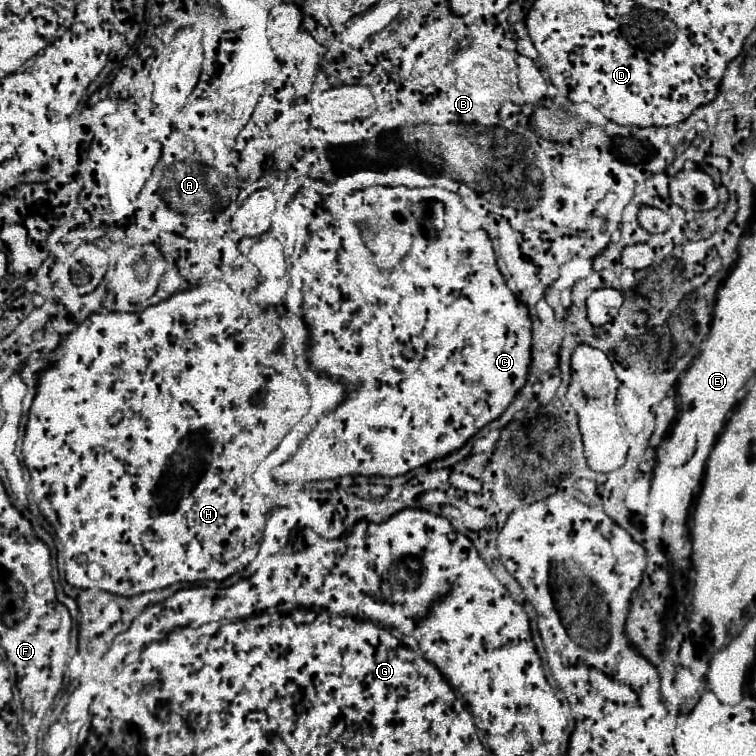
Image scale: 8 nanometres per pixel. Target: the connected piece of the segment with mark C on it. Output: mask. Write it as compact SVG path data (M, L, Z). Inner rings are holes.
M311 182L307 188L303 188L301 194L291 204L287 216L277 218L277 222L273 224L273 234L285 246L287 274L297 276L301 274L301 268L303 272L309 274L309 282L307 282L309 290L305 292L305 316L307 316L307 322L311 324L311 350L307 350L309 360L317 370L327 372L337 380L343 380L347 386L355 388L355 392L347 396L347 400L343 400L335 410L331 410L327 416L319 420L311 436L299 446L299 452L289 462L281 464L275 470L275 476L285 482L309 482L309 480L321 480L321 478L337 478L345 474L383 474L391 477L405 475L415 468L442 459L459 450L474 437L479 428L483 428L489 420L497 418L509 406L515 392L523 386L525 374L527 374L529 344L531 344L531 332L529 332L531 324L529 324L527 308L515 300L515 296L503 284L503 278L495 276L495 266L491 266L491 248L485 232L479 230L473 234L465 234L459 230L457 220L463 214L463 204L457 194L445 192L447 200L439 200L439 202L431 200L431 204L423 204L423 188L413 188L413 190L373 188L367 192L357 192L353 196L347 196L347 208L341 210L337 218L329 216L329 220L321 220L319 216L315 216L315 210L319 200L325 194L329 194L329 186L323 182ZM509 336L527 336L529 342L509 342Z

